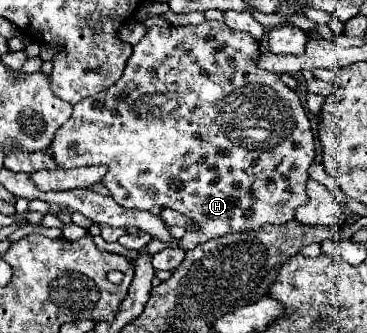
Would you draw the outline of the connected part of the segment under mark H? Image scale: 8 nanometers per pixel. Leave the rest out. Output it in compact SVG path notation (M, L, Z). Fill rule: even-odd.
M204 20L202 24L196 24L196 26L168 26L168 28L152 26L146 32L146 36L134 46L134 52L128 58L122 78L112 88L98 92L96 96L88 96L80 100L74 106L72 116L58 128L56 136L52 138L52 146L50 146L56 166L70 170L70 168L80 168L80 166L90 166L90 164L104 164L108 166L108 172L102 184L110 190L110 196L116 200L116 204L124 208L138 208L138 210L150 210L152 206L162 206L162 208L168 206L168 208L182 212L196 226L196 230L186 231L180 240L180 248L183 250L191 250L200 242L208 242L212 238L220 238L226 234L254 232L254 230L260 230L264 224L284 224L288 220L294 220L296 208L308 202L306 182L308 182L308 168L316 156L314 136L310 130L310 120L302 108L298 94L290 90L280 80L278 74L264 72L256 64L256 58L260 58L260 54L262 54L260 40L256 40L254 36L248 36L248 32L236 32L228 28L226 22Z

